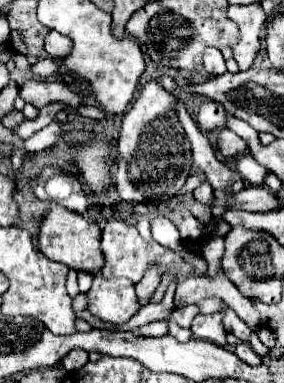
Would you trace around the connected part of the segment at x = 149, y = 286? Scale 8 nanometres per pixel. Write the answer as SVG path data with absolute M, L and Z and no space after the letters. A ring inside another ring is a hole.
M154 268L148 269L144 272L142 280L136 284L136 294L138 294L138 298L140 298L140 300L146 300L146 298L158 288L160 282L161 276L159 272Z

